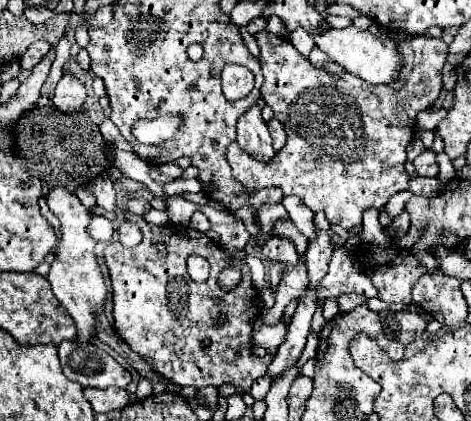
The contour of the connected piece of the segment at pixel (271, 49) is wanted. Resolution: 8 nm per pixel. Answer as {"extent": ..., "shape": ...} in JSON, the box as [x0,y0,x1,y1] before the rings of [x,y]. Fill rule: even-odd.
{"extent":[226,31,448,229],"shape":[[[260,31],[256,35],[256,41],[262,51],[262,99],[274,111],[274,117],[286,127],[288,141],[270,163],[256,161],[246,151],[242,151],[238,143],[230,143],[230,147],[226,149],[226,161],[230,163],[234,177],[248,191],[256,191],[262,187],[280,187],[284,195],[298,195],[314,213],[324,211],[330,223],[342,225],[344,229],[360,225],[362,213],[366,209],[382,209],[394,193],[408,189],[410,175],[404,169],[406,147],[412,141],[416,115],[428,109],[440,95],[442,67],[448,55],[448,45],[442,39],[428,39],[424,35],[414,37],[398,43],[398,53],[402,53],[402,59],[406,63],[400,79],[390,85],[372,85],[350,73],[336,77],[326,73],[324,69],[316,69],[294,49],[288,39],[276,37],[268,31]]]}

